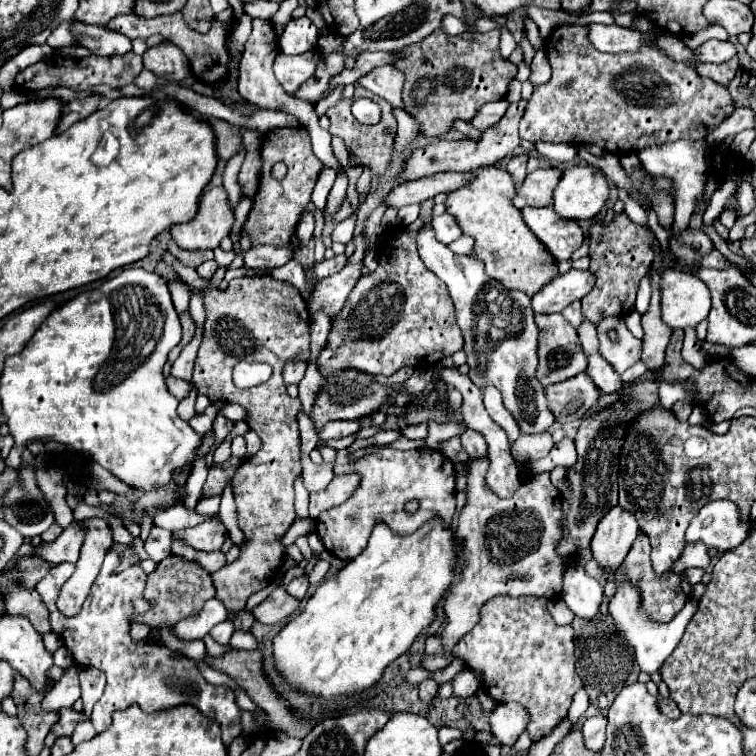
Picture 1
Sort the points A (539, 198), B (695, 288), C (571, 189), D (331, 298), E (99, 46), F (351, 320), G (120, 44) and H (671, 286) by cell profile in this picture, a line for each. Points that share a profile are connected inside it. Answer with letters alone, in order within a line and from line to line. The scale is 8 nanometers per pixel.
A
B H
C
D
E G
F

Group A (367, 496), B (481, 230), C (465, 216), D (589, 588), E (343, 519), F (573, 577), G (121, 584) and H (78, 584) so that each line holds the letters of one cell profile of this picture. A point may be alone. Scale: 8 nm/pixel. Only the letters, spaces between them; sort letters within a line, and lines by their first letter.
A E
B C
D F
G
H

